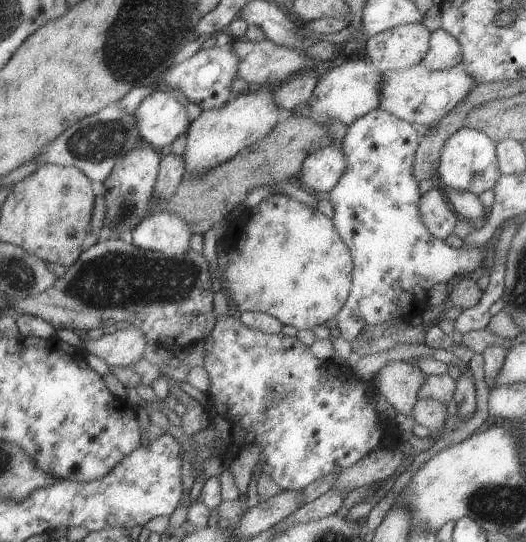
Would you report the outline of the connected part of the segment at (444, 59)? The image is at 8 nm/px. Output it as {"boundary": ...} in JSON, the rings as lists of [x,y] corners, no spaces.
{"boundary":[[[434,30],[429,36],[429,48],[420,63],[427,70],[443,70],[461,63],[462,52],[458,40],[444,30]]]}

